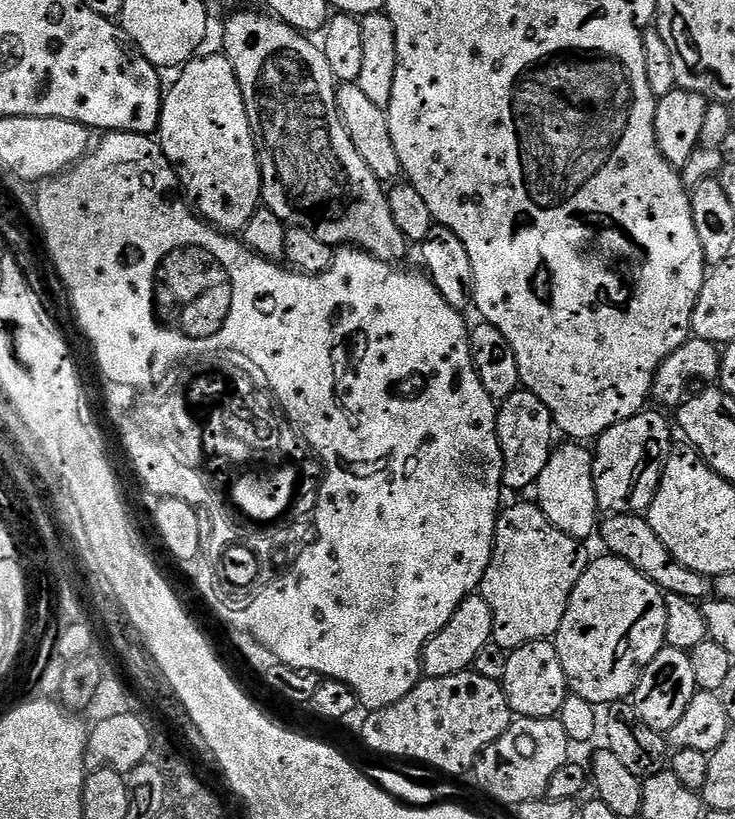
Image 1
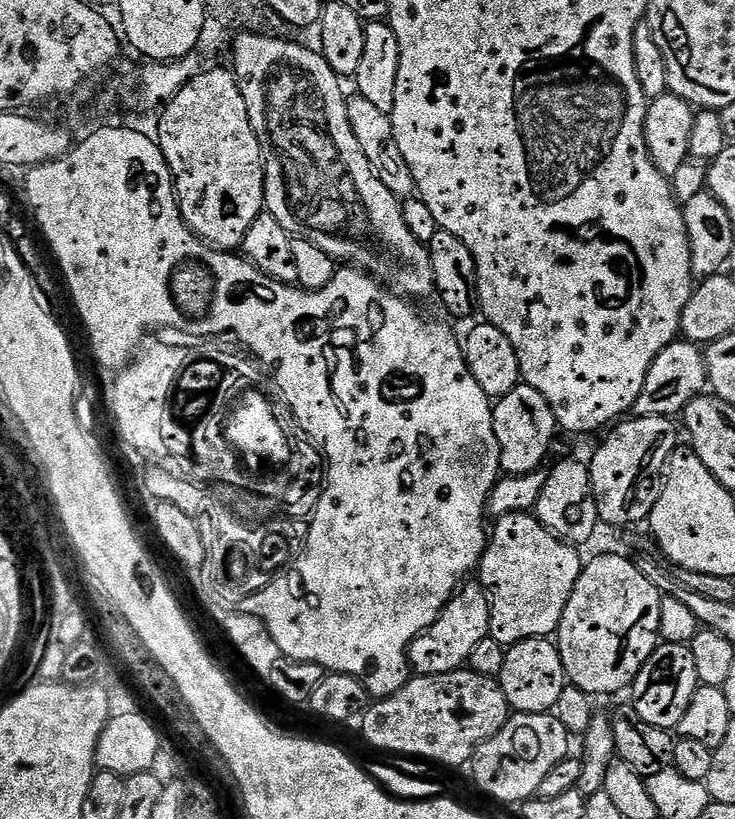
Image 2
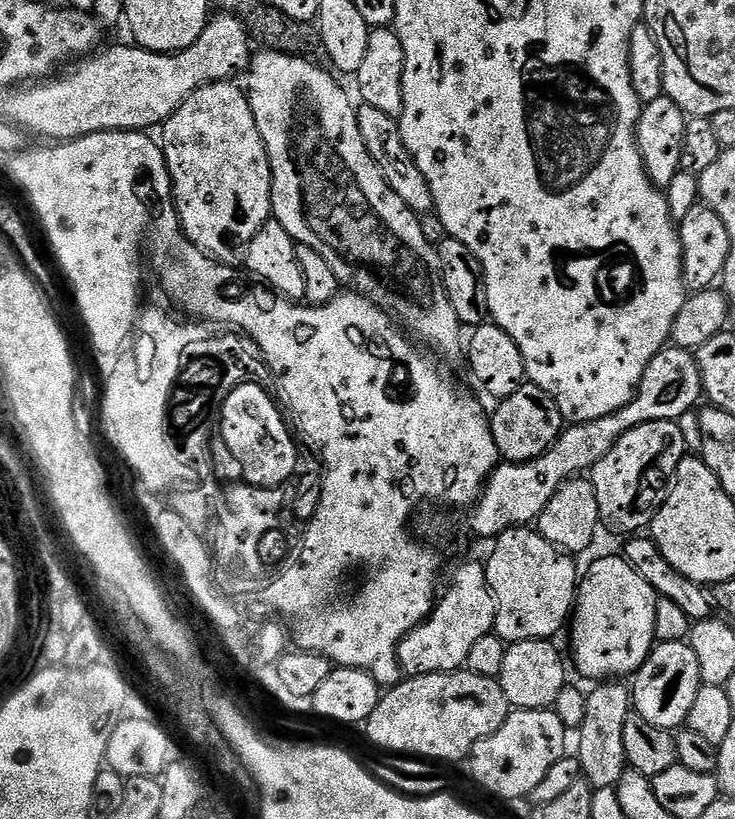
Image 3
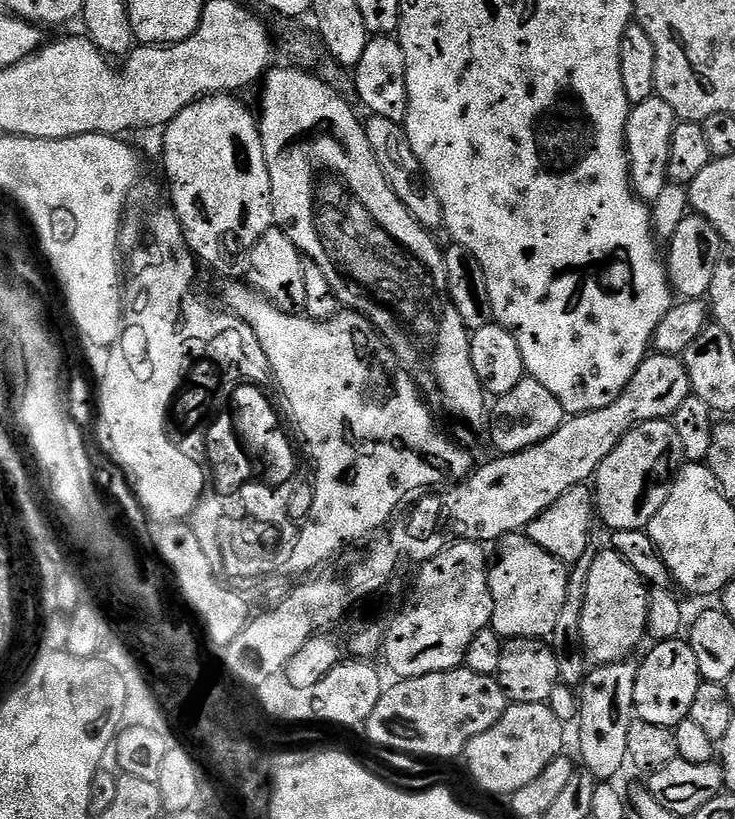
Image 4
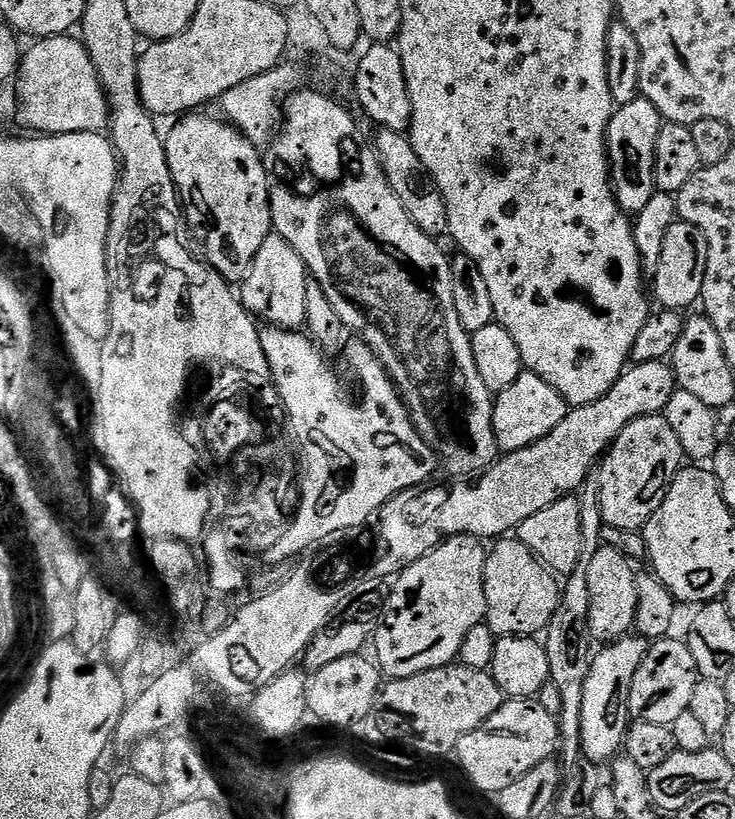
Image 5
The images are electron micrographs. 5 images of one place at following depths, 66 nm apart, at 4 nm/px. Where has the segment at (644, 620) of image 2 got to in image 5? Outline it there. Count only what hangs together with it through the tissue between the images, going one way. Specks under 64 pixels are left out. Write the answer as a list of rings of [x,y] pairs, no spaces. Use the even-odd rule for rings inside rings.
[[[607,546],[598,547],[596,553],[587,561],[586,579],[589,584],[590,604],[589,604],[589,630],[591,635],[602,640],[600,642],[611,642],[620,637],[629,635],[635,629],[636,615],[638,614],[638,582],[636,581],[638,572],[634,570],[633,561],[624,556],[619,550]]]

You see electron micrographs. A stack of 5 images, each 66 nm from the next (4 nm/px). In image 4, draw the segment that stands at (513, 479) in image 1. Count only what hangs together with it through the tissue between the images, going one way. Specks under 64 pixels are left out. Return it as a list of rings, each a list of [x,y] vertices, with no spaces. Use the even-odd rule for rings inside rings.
[[[525,378],[510,390],[510,394],[499,397],[491,405],[490,415],[486,421],[486,432],[492,435],[492,444],[500,454],[521,452],[554,434],[558,426],[562,426],[566,419],[564,407],[542,386],[542,382]]]

